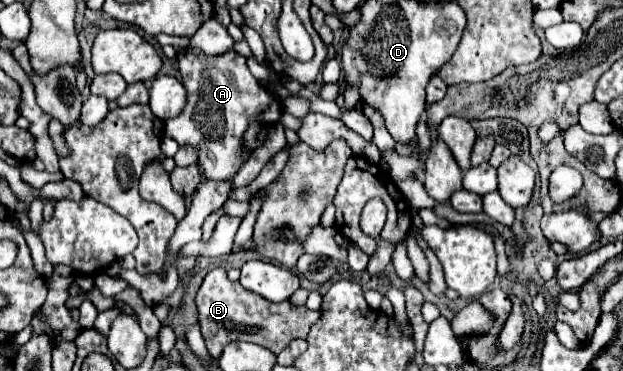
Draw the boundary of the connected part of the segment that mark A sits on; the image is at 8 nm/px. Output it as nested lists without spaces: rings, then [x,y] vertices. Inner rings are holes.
[[[188,46],[178,52],[178,66],[188,96],[184,110],[164,122],[164,136],[174,138],[180,146],[196,146],[200,150],[198,166],[208,180],[228,180],[248,158],[242,150],[244,130],[252,120],[260,120],[262,114],[266,124],[272,124],[272,120],[278,122],[278,116],[282,114],[280,102],[258,84],[246,66],[246,58],[234,50],[228,50],[222,56],[206,56],[204,52],[198,52],[198,48],[194,50]]]

